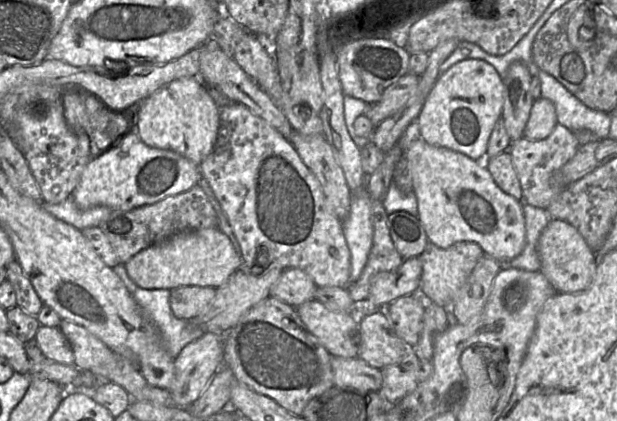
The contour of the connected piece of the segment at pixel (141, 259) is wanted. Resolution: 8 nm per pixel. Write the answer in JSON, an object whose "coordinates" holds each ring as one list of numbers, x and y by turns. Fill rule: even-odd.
{"coordinates":[[218,228,176,233,135,254,124,265,132,281,143,289,173,290,181,286,222,286,242,266,229,238]]}

